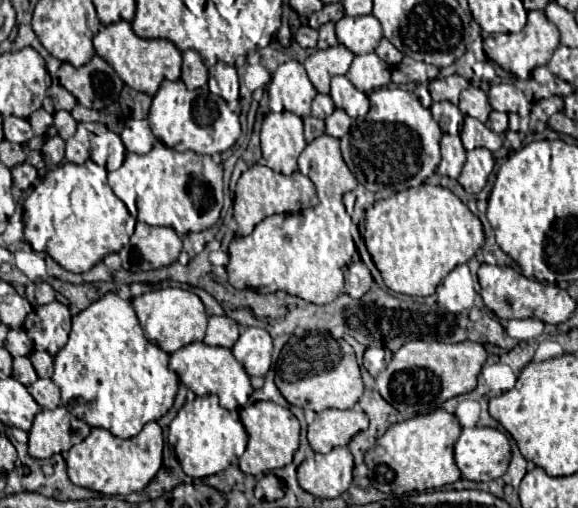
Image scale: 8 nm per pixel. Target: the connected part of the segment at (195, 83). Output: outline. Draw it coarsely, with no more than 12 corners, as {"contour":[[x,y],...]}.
{"contour":[[195,50],[183,52],[181,80],[189,90],[207,84],[207,66]]}

